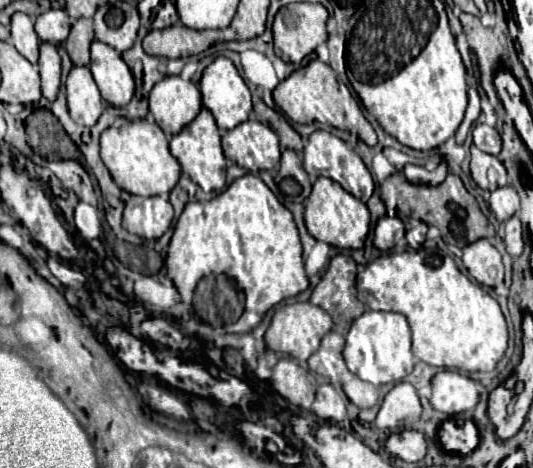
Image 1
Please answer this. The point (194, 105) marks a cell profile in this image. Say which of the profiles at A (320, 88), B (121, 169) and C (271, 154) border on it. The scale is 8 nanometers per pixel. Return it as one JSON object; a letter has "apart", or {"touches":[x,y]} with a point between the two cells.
{"A":"apart","B":{"touches":[160,128]},"C":"apart"}

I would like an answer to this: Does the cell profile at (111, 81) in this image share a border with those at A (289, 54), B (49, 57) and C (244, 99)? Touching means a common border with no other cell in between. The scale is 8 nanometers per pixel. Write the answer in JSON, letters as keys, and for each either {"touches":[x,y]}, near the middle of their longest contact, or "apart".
{"A":"apart","B":"apart","C":"apart"}

